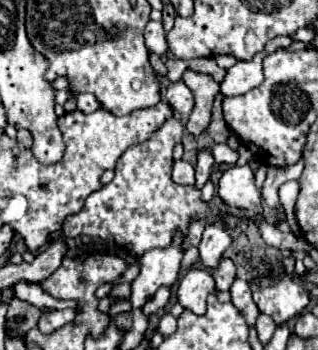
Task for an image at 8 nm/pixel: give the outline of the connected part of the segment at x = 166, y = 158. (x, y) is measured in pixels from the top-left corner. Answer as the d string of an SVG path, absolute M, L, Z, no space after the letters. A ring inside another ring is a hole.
M171 116L169 120L163 122L161 128L157 128L153 132L153 136L137 146L131 146L117 162L115 166L115 178L103 186L101 190L93 192L87 200L85 200L85 206L81 208L81 212L69 216L65 222L63 222L63 234L67 238L75 238L75 236L93 236L93 238L101 238L109 244L115 244L115 246L121 246L125 248L131 256L141 256L145 254L147 250L153 250L153 248L165 248L171 244L171 238L173 238L173 232L181 230L185 232L185 244L183 248L187 246L197 246L201 242L201 234L203 234L203 228L207 224L207 214L209 214L209 208L207 204L201 200L201 192L195 190L193 186L179 186L173 182L171 178L171 166L173 166L173 158L171 158L171 150L175 146L175 140L179 142L183 136L183 126L181 122ZM197 216L197 222L191 222L191 218Z

